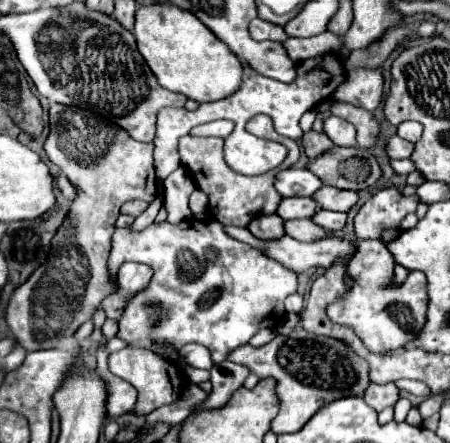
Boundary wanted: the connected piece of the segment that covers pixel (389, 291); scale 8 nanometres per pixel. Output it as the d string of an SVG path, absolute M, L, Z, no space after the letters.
M360 240L354 258L348 264L348 272L356 280L356 286L346 292L344 302L334 302L328 306L328 316L332 322L354 328L364 346L374 354L404 348L418 338L426 322L426 276L420 270L412 270L406 282L400 288L394 288L390 284L394 266L396 262L382 240Z

